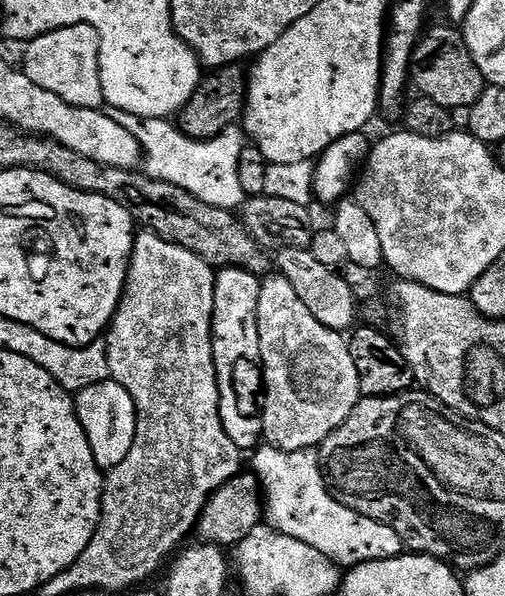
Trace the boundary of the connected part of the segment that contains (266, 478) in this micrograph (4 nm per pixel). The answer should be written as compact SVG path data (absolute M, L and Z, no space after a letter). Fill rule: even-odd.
M265 444L253 456L251 470L261 481L264 521L283 536L309 544L341 568L396 558L402 553L401 537L387 524L371 520L334 500L325 485L321 455L316 449L276 450L274 446Z

